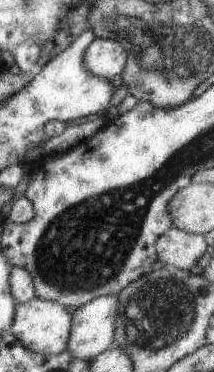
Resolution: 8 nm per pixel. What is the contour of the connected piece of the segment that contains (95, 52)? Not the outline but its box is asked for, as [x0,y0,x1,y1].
[83,37,128,80]

